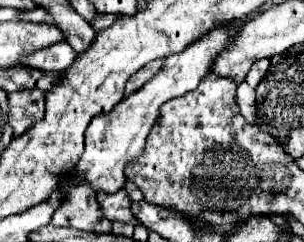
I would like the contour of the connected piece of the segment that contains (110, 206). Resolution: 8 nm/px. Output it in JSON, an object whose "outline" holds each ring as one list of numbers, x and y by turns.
{"outline":[[119,189,113,195,107,195,103,191,97,193,97,201,103,209,103,215,109,221,121,221,121,223,132,223,134,226,139,225,135,217,131,215,131,197,127,195,125,189]]}

